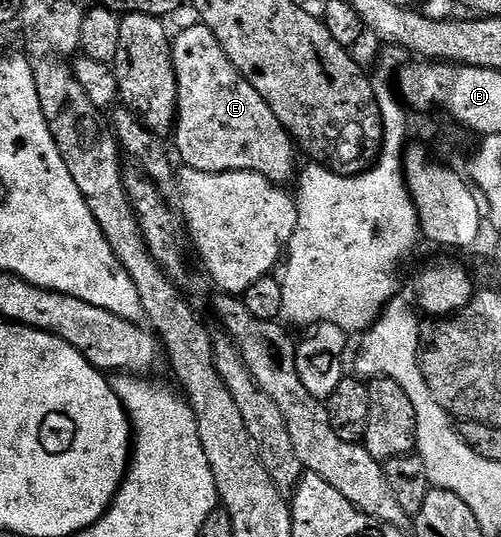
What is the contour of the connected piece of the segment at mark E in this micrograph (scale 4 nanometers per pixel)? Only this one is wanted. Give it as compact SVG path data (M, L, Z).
M203 22L193 28L175 33L172 58L176 62L176 81L180 87L178 119L174 129L175 151L194 168L195 173L206 172L257 172L273 182L284 182L296 168L296 152L292 149L293 137L281 124L271 104L253 86L252 81L232 64L222 42Z

